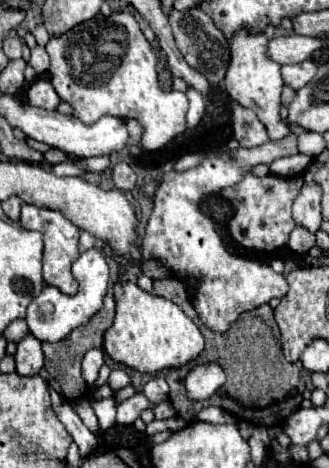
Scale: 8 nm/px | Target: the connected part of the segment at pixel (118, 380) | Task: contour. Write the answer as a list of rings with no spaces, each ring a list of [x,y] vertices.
[[[113,369],[113,371],[111,371],[111,377],[109,377],[107,383],[111,385],[113,391],[119,391],[119,389],[127,387],[127,385],[131,383],[131,379],[129,379],[129,375],[127,375],[123,369]]]

